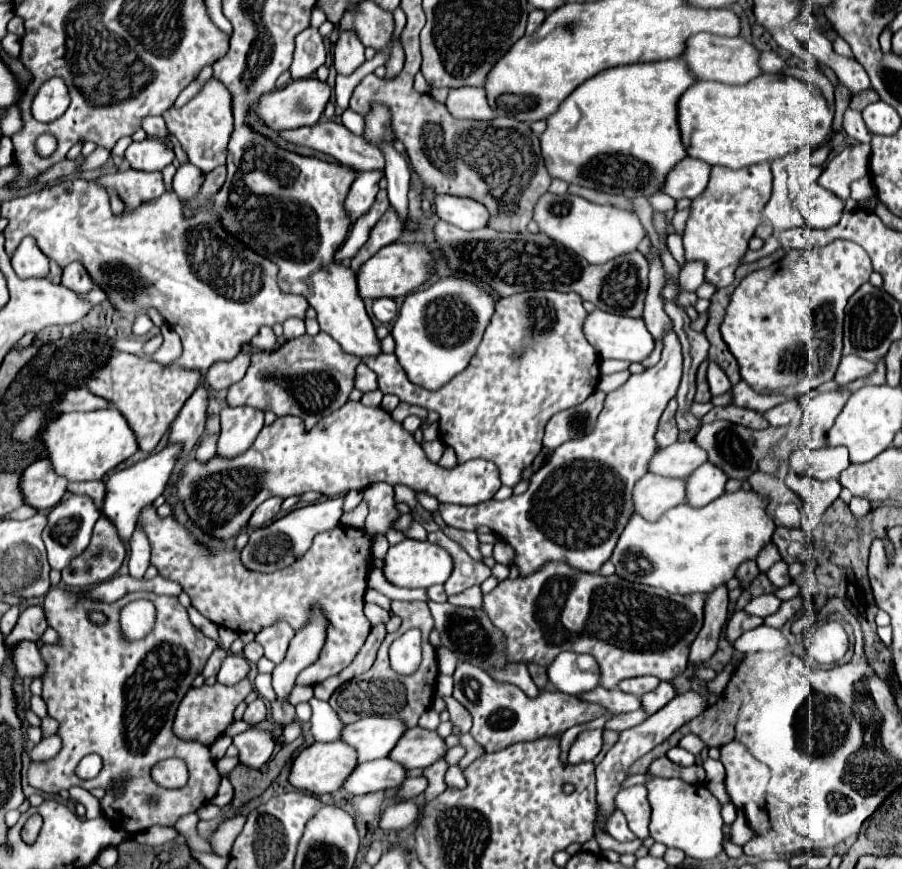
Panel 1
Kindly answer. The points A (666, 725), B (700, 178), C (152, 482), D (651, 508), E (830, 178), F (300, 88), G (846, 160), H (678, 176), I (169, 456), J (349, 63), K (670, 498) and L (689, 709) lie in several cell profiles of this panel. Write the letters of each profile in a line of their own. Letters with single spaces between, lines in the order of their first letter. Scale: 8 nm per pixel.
A L
B H
C I
D K
E G
F
J

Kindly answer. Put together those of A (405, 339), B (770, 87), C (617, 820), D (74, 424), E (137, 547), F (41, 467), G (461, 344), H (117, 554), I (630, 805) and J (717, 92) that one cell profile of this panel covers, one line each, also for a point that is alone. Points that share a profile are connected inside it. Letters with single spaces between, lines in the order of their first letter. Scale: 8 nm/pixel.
A G
B J
C
D
E
F
H
I

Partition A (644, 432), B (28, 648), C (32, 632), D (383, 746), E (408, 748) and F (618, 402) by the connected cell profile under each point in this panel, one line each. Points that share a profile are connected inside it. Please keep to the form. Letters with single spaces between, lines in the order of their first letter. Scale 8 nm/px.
A F
B
C
D
E

